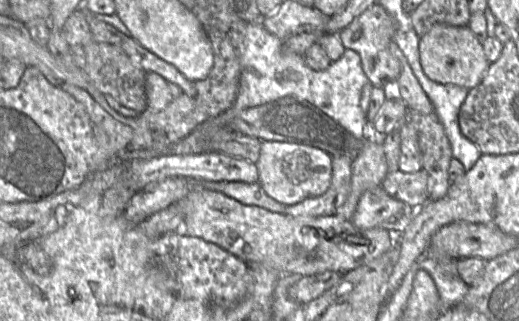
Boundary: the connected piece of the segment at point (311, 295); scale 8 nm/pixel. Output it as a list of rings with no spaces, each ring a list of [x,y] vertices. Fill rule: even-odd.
[[[325,271],[302,277],[289,288],[289,295],[298,303],[309,303],[332,288],[343,275],[336,271]]]

